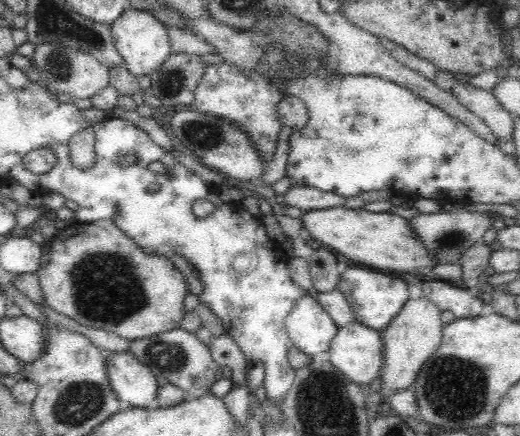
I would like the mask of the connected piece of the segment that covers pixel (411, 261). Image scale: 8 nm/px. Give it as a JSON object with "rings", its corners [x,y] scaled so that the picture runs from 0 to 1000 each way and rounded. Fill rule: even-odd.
{"rings":[[[658,472],[631,479],[604,479],[583,486],[575,498],[581,521],[592,530],[600,555],[646,578],[658,580],[688,603],[715,608],[727,617],[773,622],[788,635],[815,612],[831,612],[835,592],[819,583],[815,562],[796,532],[785,523],[785,505],[752,486],[715,489],[704,479],[669,479]]]}

